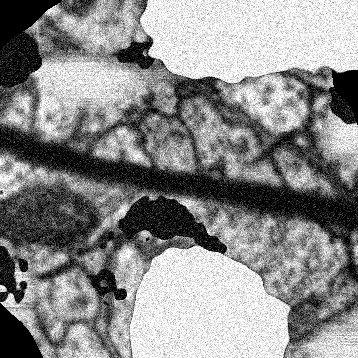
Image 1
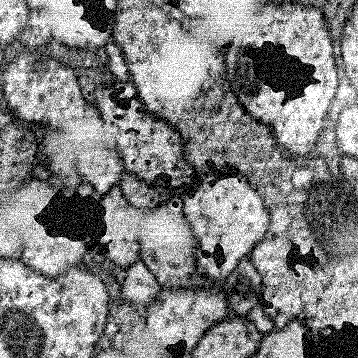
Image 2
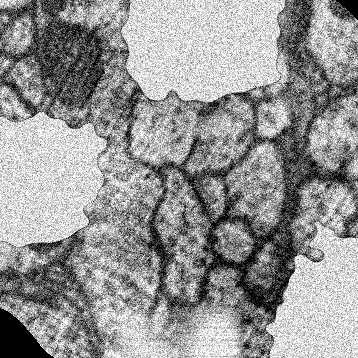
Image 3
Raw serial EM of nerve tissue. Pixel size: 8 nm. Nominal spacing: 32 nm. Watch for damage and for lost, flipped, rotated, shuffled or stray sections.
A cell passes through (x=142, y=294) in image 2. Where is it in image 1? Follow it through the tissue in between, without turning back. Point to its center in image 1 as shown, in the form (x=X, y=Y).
(x=164, y=96)

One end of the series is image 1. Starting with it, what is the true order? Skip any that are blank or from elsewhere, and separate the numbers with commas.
1, 3, 2

